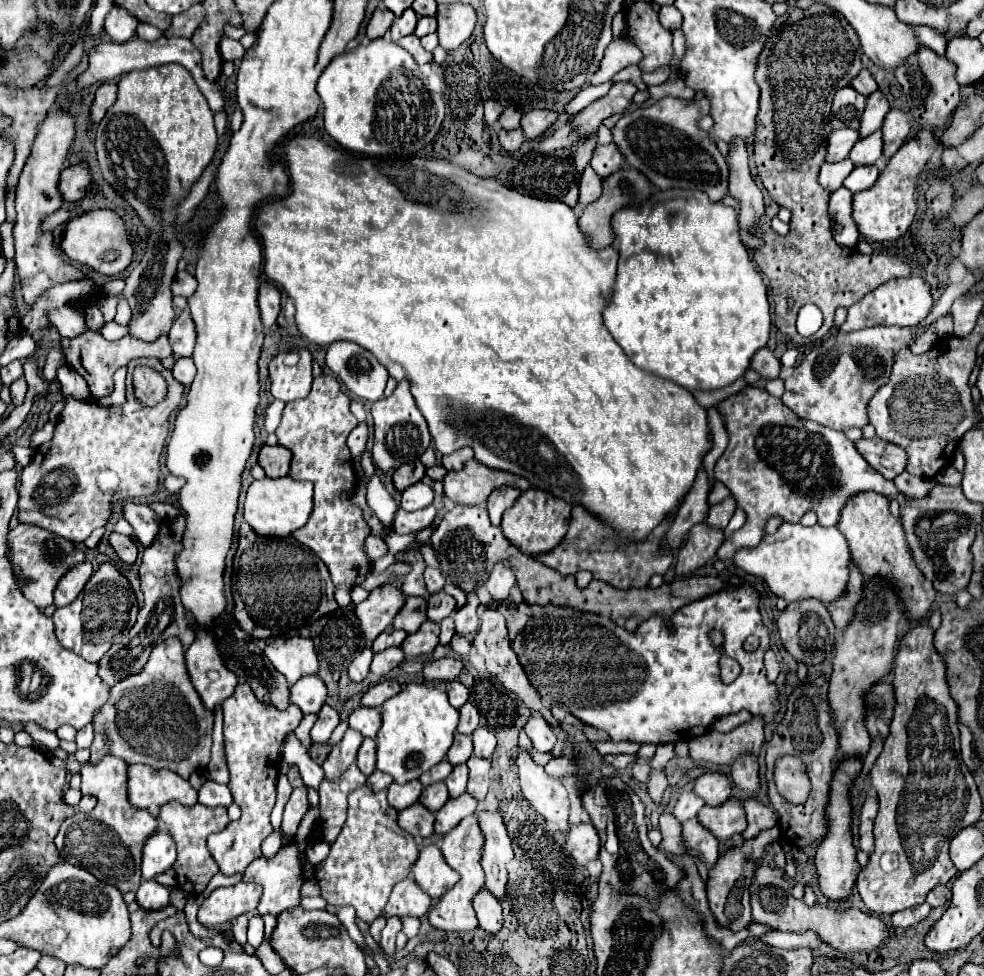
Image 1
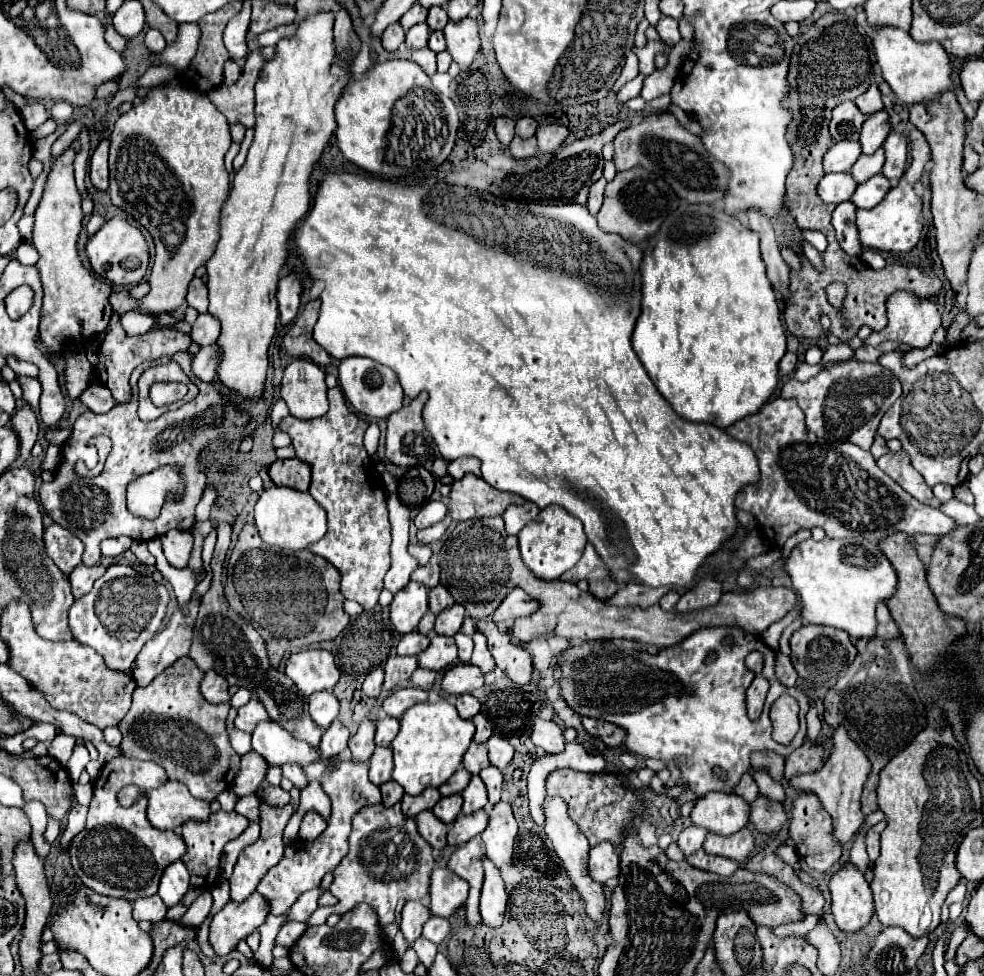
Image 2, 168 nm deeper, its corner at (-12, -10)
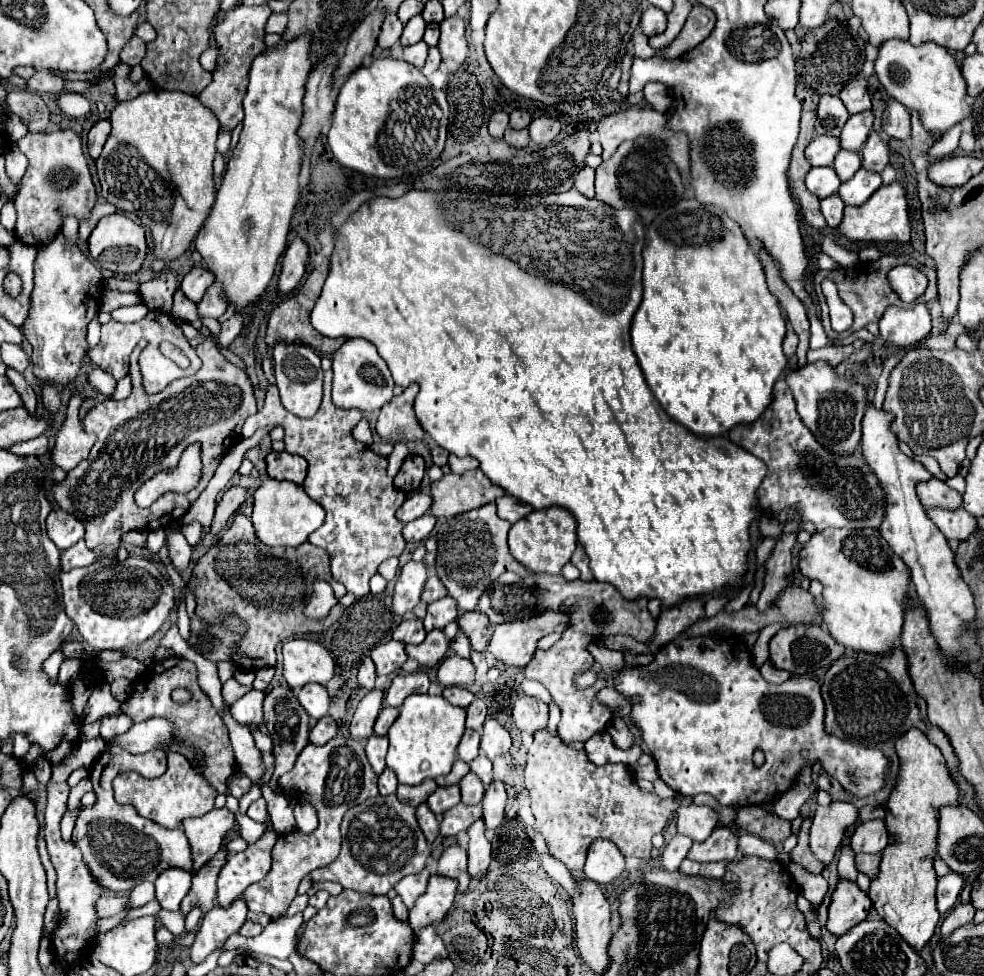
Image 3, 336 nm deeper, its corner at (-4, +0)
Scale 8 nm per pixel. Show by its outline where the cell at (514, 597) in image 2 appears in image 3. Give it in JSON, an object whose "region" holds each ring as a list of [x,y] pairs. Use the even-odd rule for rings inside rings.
{"region":[[[506,572],[506,574],[502,574],[502,576],[498,576],[498,578],[490,584],[490,588],[480,596],[476,610],[480,610],[482,614],[486,614],[488,620],[490,620],[494,626],[496,626],[496,624],[502,624],[502,622],[512,622],[512,620],[526,620],[526,618],[538,616],[538,614],[542,614],[542,612],[546,612],[546,610],[560,610],[560,612],[566,612],[566,614],[568,614],[568,624],[570,624],[570,628],[566,628],[566,630],[562,632],[562,638],[560,638],[552,648],[546,651],[536,650],[534,658],[531,660],[530,664],[526,666],[524,671],[526,678],[532,678],[532,680],[542,682],[542,684],[550,690],[552,700],[560,706],[560,710],[562,710],[562,720],[560,720],[560,724],[558,724],[558,736],[560,736],[562,732],[570,734],[570,736],[560,736],[560,740],[562,740],[564,744],[586,742],[586,740],[592,738],[596,732],[604,732],[606,726],[608,726],[608,722],[612,720],[612,710],[596,698],[596,694],[598,694],[608,682],[606,682],[606,676],[602,674],[602,670],[596,668],[596,662],[594,662],[592,654],[588,652],[588,644],[598,642],[598,640],[604,638],[604,636],[614,636],[614,634],[628,634],[628,636],[632,636],[632,638],[638,640],[638,642],[648,642],[648,640],[652,638],[654,630],[656,630],[656,626],[654,626],[656,622],[654,622],[654,618],[650,616],[650,612],[646,610],[644,598],[642,598],[640,602],[628,602],[628,600],[620,598],[620,594],[616,594],[616,588],[614,588],[614,586],[608,586],[608,584],[602,584],[602,582],[594,582],[594,580],[592,580],[592,582],[582,582],[582,580],[570,582],[570,580],[566,580],[564,576],[560,576],[560,574],[558,574],[558,576],[552,576],[552,574],[530,574],[530,576],[526,576],[526,578],[520,578],[520,576],[514,574],[514,572]],[[594,668],[596,668],[596,672],[598,672],[598,684],[592,684],[590,688],[584,688],[584,690],[576,688],[574,678],[576,678],[578,674],[582,674],[582,672],[586,672],[586,670],[594,670]]]}

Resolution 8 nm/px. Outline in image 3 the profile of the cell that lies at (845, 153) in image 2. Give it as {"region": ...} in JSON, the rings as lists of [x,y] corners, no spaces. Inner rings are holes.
{"region":[[[816,136],[806,148],[806,158],[812,166],[832,166],[838,150],[840,150],[840,140],[838,138]]]}

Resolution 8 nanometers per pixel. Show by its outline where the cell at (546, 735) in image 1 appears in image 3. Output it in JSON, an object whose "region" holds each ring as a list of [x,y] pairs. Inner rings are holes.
{"region":[[[522,696],[522,698],[514,700],[512,718],[514,718],[514,724],[520,730],[526,730],[526,732],[534,734],[540,728],[546,728],[548,706],[542,700],[538,700],[538,698]]]}

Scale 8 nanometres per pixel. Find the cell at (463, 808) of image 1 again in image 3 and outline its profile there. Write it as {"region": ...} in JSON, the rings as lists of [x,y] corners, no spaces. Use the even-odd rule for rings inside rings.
{"region":[[[458,804],[442,814],[440,834],[442,836],[456,836],[460,830],[468,830],[468,826],[472,822],[476,822],[478,818],[482,818],[482,806],[480,804],[476,804],[476,806]]]}

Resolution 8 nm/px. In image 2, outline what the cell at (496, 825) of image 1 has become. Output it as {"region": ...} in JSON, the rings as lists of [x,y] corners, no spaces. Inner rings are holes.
{"region":[[[498,802],[490,810],[490,822],[482,832],[482,842],[486,848],[486,858],[502,868],[514,862],[514,840],[518,824],[514,820],[512,808],[508,802]]]}

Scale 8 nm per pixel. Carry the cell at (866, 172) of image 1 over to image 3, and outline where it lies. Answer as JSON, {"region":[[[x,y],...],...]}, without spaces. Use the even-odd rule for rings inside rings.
{"region":[[[858,170],[848,182],[842,182],[838,188],[838,196],[844,204],[860,206],[864,204],[878,188],[882,186],[880,174],[872,174],[868,170]]]}

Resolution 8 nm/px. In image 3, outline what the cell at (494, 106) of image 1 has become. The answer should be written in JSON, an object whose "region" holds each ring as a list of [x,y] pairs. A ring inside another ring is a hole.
{"region":[[[494,112],[490,116],[490,124],[488,124],[488,130],[494,138],[502,138],[504,136],[504,130],[508,128],[508,114],[506,112]]]}

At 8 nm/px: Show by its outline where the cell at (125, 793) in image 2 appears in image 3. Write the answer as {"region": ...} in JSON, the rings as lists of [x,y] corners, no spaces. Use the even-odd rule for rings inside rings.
{"region":[[[168,754],[168,770],[154,780],[146,780],[136,772],[124,772],[114,780],[114,796],[120,804],[130,804],[136,808],[138,814],[144,818],[164,826],[164,828],[176,828],[186,818],[204,816],[214,808],[214,798],[218,792],[214,786],[198,774],[190,762],[182,754]]]}

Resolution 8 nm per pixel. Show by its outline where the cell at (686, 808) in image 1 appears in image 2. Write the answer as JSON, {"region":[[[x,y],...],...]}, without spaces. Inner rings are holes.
{"region":[[[690,824],[688,828],[684,828],[678,836],[678,844],[680,848],[684,850],[686,856],[690,856],[692,852],[696,852],[702,844],[704,844],[704,838],[706,838],[708,830],[702,828],[702,826],[696,826],[696,824]]]}

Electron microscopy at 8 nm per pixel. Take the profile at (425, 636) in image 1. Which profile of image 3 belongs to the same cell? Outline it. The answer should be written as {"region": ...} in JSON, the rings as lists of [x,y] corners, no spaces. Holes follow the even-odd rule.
{"region":[[[442,630],[428,632],[426,640],[418,646],[406,646],[408,658],[418,660],[420,666],[426,666],[426,668],[434,668],[436,664],[440,664],[446,652],[448,652],[448,640]]]}

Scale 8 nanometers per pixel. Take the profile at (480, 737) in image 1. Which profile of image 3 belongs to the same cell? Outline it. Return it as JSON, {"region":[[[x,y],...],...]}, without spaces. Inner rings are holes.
{"region":[[[488,718],[488,722],[482,728],[482,738],[480,738],[480,750],[494,760],[496,756],[505,755],[512,746],[512,738],[504,726],[498,724],[496,718]]]}

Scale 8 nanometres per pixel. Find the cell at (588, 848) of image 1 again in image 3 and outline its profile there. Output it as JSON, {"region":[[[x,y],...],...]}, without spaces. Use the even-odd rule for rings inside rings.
{"region":[[[596,840],[586,858],[584,874],[596,884],[610,884],[626,870],[624,854],[608,840]]]}

